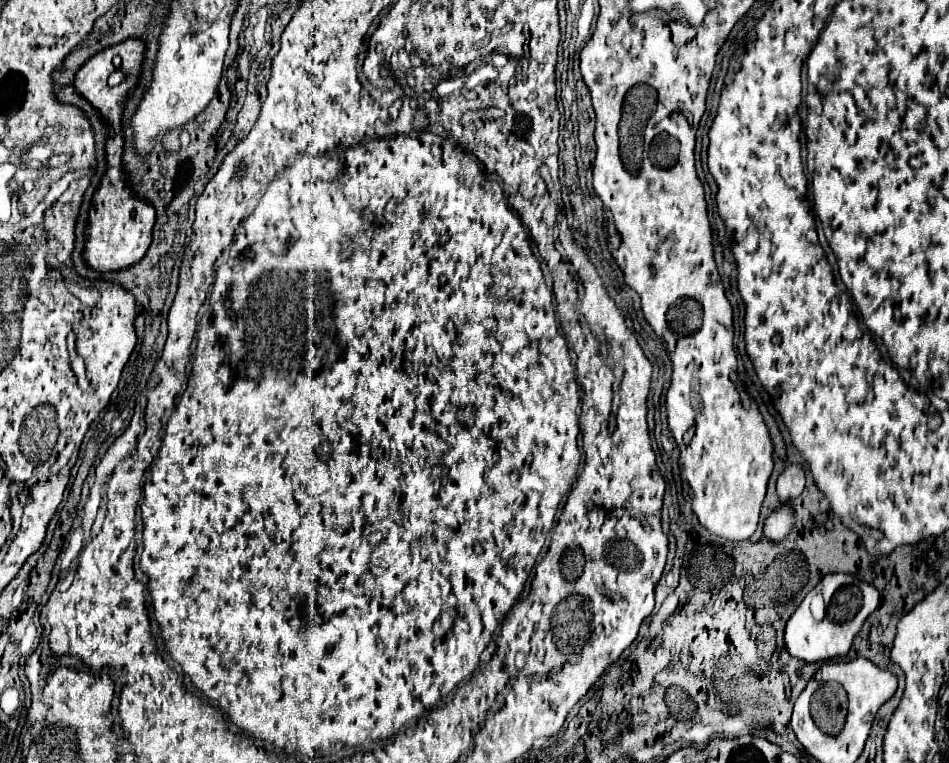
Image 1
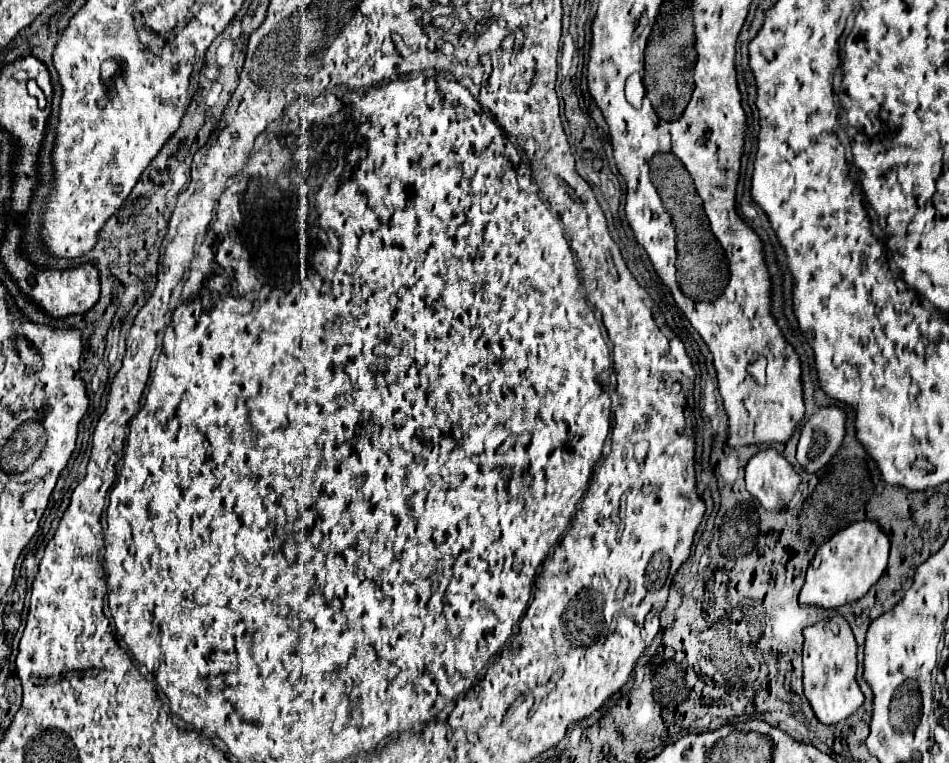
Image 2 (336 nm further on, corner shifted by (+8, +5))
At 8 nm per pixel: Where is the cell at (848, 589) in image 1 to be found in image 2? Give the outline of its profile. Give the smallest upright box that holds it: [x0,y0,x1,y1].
[800,521,890,607]

